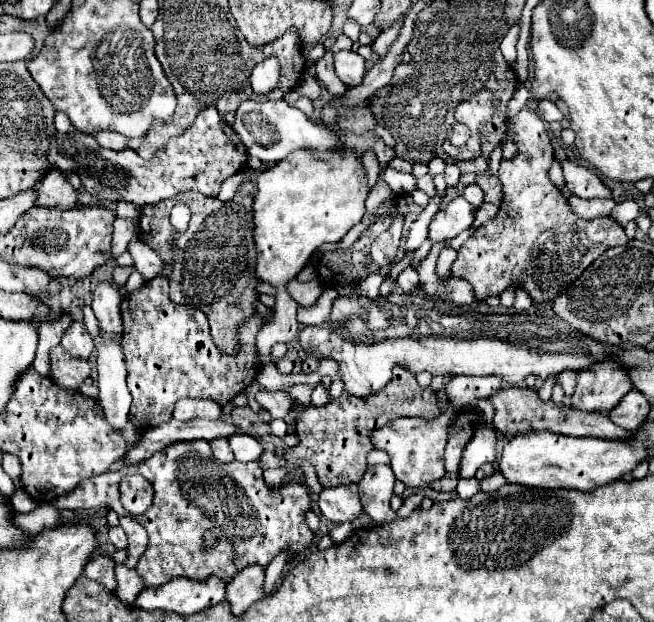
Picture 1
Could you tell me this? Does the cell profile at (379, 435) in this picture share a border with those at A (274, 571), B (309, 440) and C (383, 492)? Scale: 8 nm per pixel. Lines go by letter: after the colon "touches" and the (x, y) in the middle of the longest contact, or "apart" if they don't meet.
A: apart
B: touches (394, 420)
C: touches (392, 472)

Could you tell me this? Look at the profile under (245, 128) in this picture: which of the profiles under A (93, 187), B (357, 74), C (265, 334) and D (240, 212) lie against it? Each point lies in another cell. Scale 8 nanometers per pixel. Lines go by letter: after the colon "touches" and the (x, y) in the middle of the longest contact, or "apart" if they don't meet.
A: touches (240, 141)
B: apart
C: touches (305, 149)
D: apart

